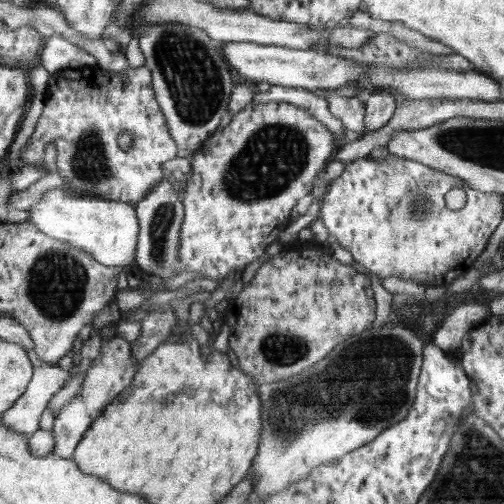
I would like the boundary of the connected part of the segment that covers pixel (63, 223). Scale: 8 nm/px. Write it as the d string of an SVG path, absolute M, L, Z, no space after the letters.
M56 188L45 192L28 212L28 221L49 237L60 238L69 245L88 251L106 266L121 266L125 269L125 266L129 268L136 262L140 221L135 204L99 199Z

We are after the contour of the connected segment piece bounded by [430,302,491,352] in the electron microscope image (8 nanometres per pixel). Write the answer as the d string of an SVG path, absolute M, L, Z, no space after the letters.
M465 302L453 306L453 309L449 309L448 314L449 316L444 319L444 324L438 326L430 337L430 341L435 346L447 352L456 352L463 335L472 326L491 315L490 308L487 305L465 304Z

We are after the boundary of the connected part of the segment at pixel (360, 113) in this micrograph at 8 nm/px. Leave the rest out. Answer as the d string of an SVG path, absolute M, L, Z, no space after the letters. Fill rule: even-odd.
M327 94L325 98L329 101L330 111L344 126L355 132L367 133L365 126L366 101L364 97L341 97L337 94Z

